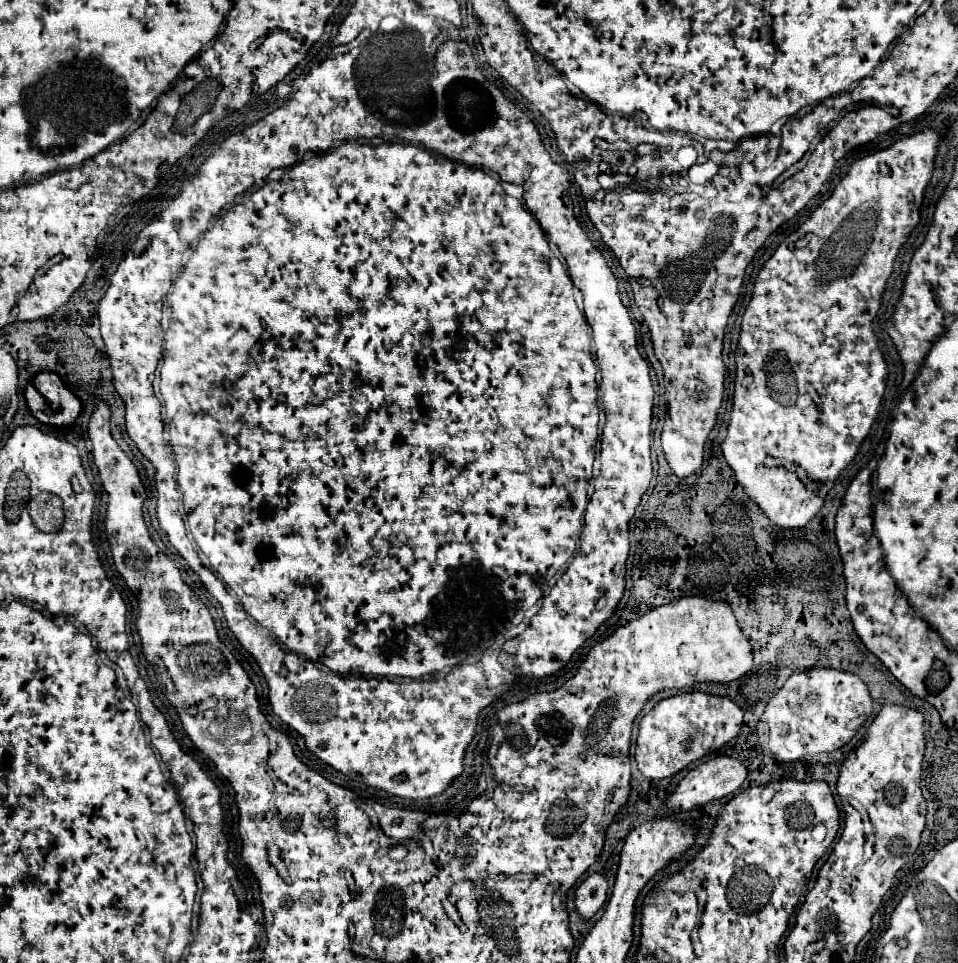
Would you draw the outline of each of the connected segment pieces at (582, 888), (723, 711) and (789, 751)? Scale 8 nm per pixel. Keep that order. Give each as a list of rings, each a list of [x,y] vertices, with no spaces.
[[[590,873],[574,891],[574,907],[582,919],[592,919],[606,903],[606,879],[600,873]]]
[[[702,691],[678,693],[658,701],[640,721],[636,739],[636,763],[644,777],[664,779],[682,771],[688,763],[718,751],[740,733],[742,709],[728,697]]]
[[[810,669],[804,673],[796,673],[794,681],[788,681],[788,685],[784,685],[770,701],[768,701],[762,717],[756,725],[756,733],[758,733],[758,745],[766,751],[772,753],[772,757],[776,761],[798,761],[806,755],[814,755],[818,753],[830,753],[840,749],[842,745],[846,745],[858,731],[858,727],[862,727],[862,723],[872,715],[872,699],[868,693],[866,683],[848,673],[848,671],[838,671],[838,669]]]

